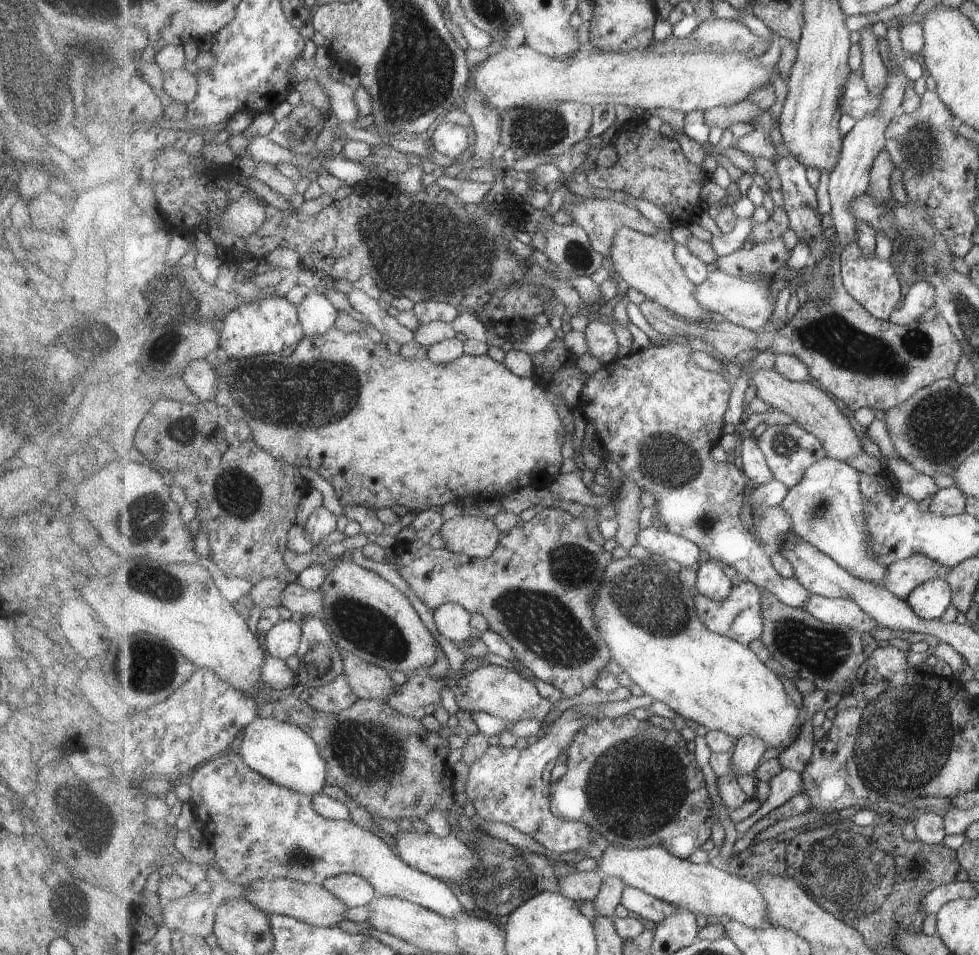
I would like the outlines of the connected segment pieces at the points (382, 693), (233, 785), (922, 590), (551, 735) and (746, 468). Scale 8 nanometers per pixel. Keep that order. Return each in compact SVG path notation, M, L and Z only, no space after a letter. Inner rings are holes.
M343 652L344 676L361 699L388 700L394 685L389 672L382 667L370 664L355 654Z
M226 752L205 763L197 769L188 783L192 790L189 802L193 815L203 822L203 833L215 849L214 859L231 883L247 886L257 880L282 877L322 886L329 878L352 873L363 876L376 889L377 894L400 897L449 919L464 916L465 906L443 880L407 865L398 854L393 854L393 850L381 838L377 838L366 828L361 828L359 824L328 820L320 816L314 808L313 795L303 795L254 772L239 752Z
M945 578L929 580L921 584L906 600L920 618L941 619L949 611L949 606L953 605L954 593Z
M572 707L557 714L548 727L547 734L539 741L519 750L513 746L507 748L505 762L505 746L493 742L487 753L470 767L465 792L481 819L510 825L517 831L532 837L545 849L553 852L575 852L593 845L591 828L580 821L567 821L552 812L552 786L545 782L541 772L551 760L559 759L559 755L573 743L573 740L596 718L585 710L574 710ZM507 768L507 782L505 782ZM491 772L493 772L493 796L491 796Z
M740 434L741 440L741 463L743 472L749 480L765 485L774 479L773 472L768 466L765 454L761 451L758 440L749 434Z

